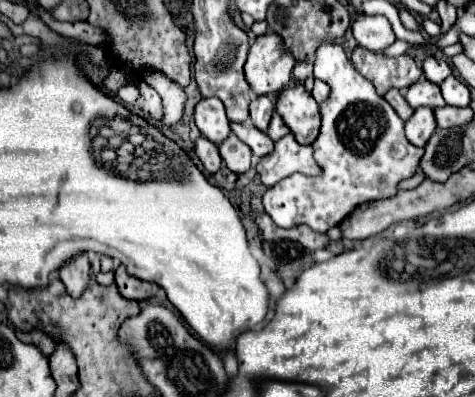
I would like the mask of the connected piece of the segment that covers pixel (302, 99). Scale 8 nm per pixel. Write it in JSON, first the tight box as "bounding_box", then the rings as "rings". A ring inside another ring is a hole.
{"bounding_box":[276,84,320,144],"rings":[[[304,84],[288,86],[280,92],[276,112],[296,136],[298,144],[312,144],[320,132],[320,106]]]}

